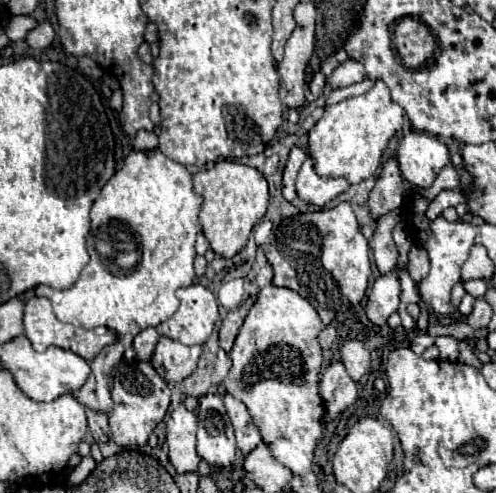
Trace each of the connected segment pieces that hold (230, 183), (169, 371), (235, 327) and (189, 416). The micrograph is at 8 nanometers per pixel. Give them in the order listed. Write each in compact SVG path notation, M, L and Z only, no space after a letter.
M218 161L214 167L194 175L194 191L202 197L200 225L212 251L224 259L232 259L248 241L252 227L264 217L268 207L268 185L254 167L236 161Z
M160 337L156 353L152 357L152 367L158 371L158 375L166 381L182 381L188 375L194 373L198 359L202 355L202 347L194 345L182 345L180 341Z
M234 309L234 311L230 311L226 315L226 319L224 319L222 327L220 327L220 347L224 351L232 349L232 343L234 343L236 335L238 335L242 323L244 323L244 315L238 309Z
M178 405L166 423L166 443L170 447L170 463L178 473L198 469L200 457L196 453L196 415L184 405Z

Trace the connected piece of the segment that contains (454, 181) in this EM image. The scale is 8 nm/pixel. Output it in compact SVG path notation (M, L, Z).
M450 163L450 165L446 165L446 167L436 175L434 183L432 183L428 189L424 189L424 191L414 189L414 191L416 191L416 193L422 193L428 201L432 201L440 191L444 191L444 189L456 189L458 183L460 183L458 171L456 171L456 167Z

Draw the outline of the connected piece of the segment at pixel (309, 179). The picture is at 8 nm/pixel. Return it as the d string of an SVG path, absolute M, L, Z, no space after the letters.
M310 157L302 163L300 173L296 177L298 197L304 199L306 203L316 205L316 207L328 205L332 199L336 199L348 187L350 187L350 183L346 179L342 179L342 177L338 177L338 179L324 179L324 177L316 175L314 161Z

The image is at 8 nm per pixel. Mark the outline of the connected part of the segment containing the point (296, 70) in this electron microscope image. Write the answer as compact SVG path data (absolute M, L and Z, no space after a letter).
M304 3L304 7L294 9L296 29L292 31L284 59L278 65L280 75L280 99L286 107L296 109L304 105L304 77L306 65L314 53L314 17L316 7L314 3Z

